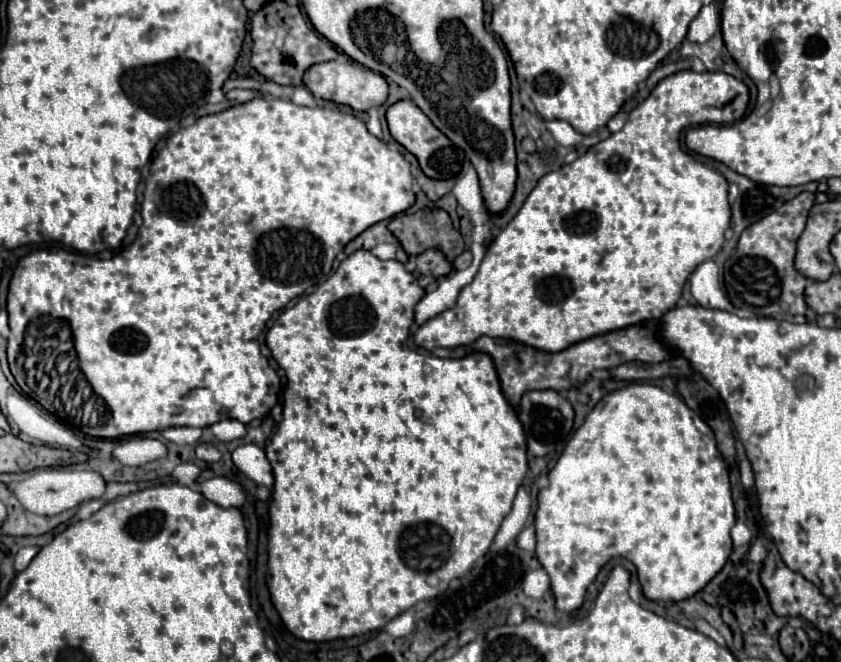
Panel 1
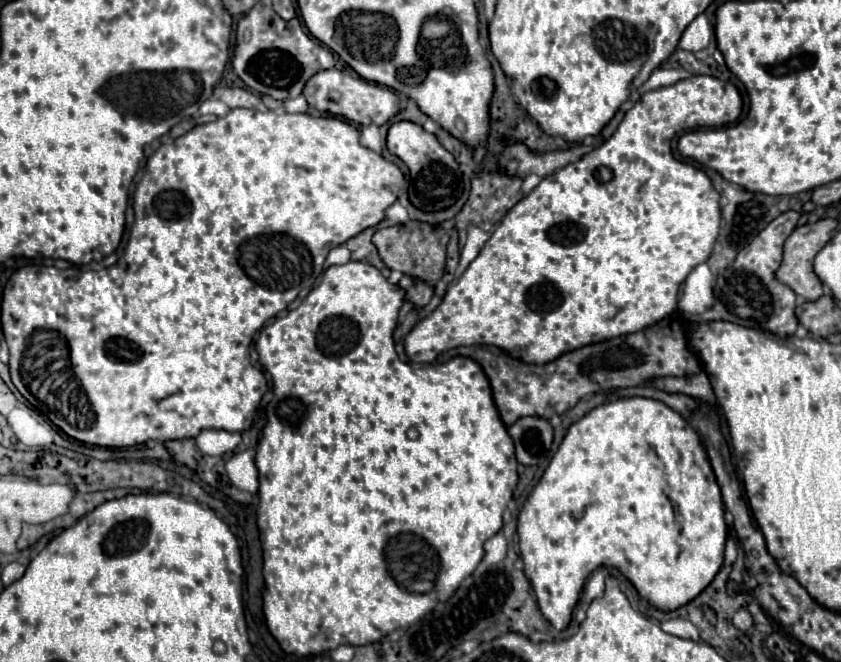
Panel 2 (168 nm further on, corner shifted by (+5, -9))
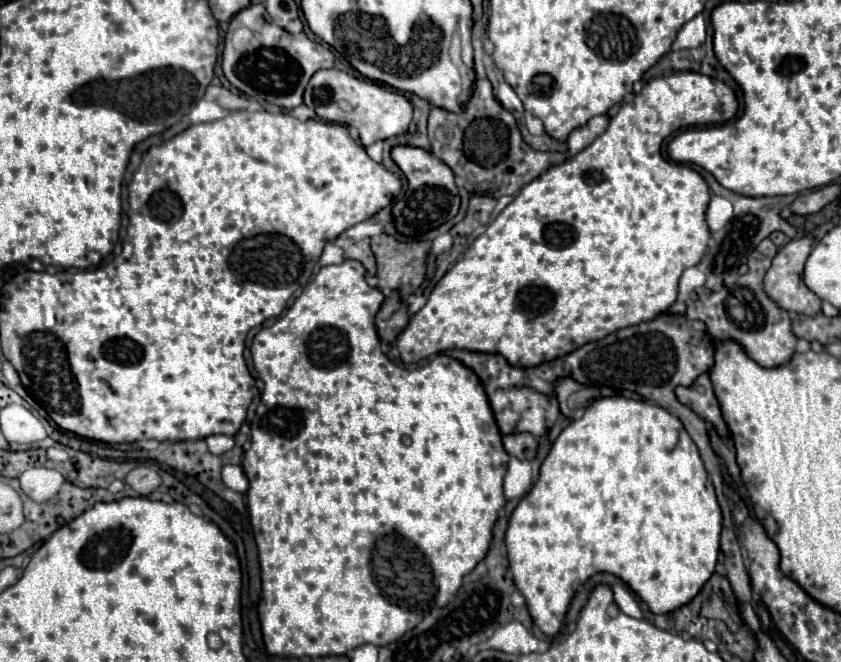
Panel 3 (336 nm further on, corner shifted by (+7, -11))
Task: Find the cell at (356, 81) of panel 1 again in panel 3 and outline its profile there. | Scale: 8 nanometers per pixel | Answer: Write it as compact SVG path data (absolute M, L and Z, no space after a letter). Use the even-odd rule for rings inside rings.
M318 70L304 92L304 104L314 108L314 112L328 122L354 126L360 134L360 142L364 146L374 144L376 140L392 138L404 134L412 120L412 104L406 100L404 94L394 92L382 84L372 80L350 76L342 70Z

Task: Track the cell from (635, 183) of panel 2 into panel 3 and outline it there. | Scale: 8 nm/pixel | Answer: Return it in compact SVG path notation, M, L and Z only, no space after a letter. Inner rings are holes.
M676 72L672 76L650 80L642 88L642 92L636 94L636 98L632 102L628 102L620 108L620 112L610 120L610 126L602 136L598 136L588 148L584 148L582 152L572 156L568 162L548 168L542 176L538 176L536 180L526 184L520 190L520 194L514 198L514 202L508 204L504 208L504 212L494 222L488 224L486 232L470 244L470 248L464 252L464 258L458 260L446 272L446 276L434 286L426 306L412 316L406 330L398 336L398 350L400 350L402 362L416 364L416 362L428 358L430 354L438 354L438 352L452 350L452 348L466 348L466 350L476 350L476 352L502 354L512 366L530 368L530 366L538 366L542 362L550 362L560 356L566 356L590 340L602 340L604 336L608 336L620 328L640 324L646 320L654 320L658 314L666 312L676 302L678 280L680 280L682 272L690 266L696 266L706 252L706 246L710 240L710 228L706 228L706 204L710 202L710 188L696 170L692 170L684 164L666 162L660 154L660 146L670 134L674 134L680 128L724 124L724 122L730 122L736 116L736 112L738 112L738 102L736 102L736 94L732 92L732 88L728 88L722 82L716 84L712 78L708 78L704 74Z

